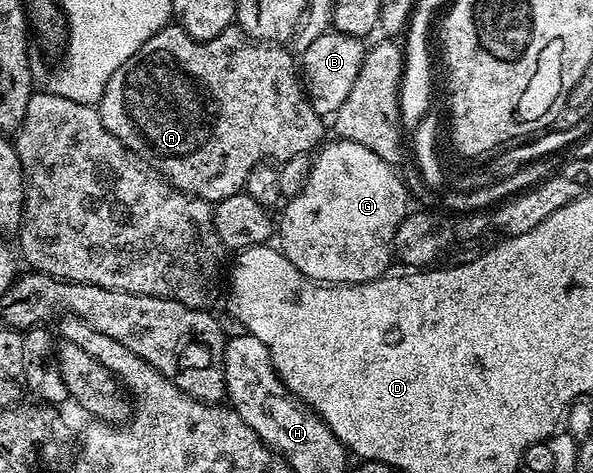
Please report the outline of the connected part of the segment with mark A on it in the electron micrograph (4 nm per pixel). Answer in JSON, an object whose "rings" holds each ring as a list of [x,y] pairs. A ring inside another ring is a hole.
{"rings":[[[169,23],[164,29],[154,33],[128,61],[121,63],[121,67],[117,67],[117,71],[113,71],[97,106],[101,115],[101,123],[105,123],[109,135],[116,137],[130,151],[132,157],[142,162],[146,168],[158,173],[160,177],[167,178],[182,193],[189,193],[192,197],[199,197],[208,203],[229,199],[229,195],[244,192],[249,179],[249,171],[253,171],[253,167],[270,161],[282,163],[293,159],[293,155],[310,154],[312,151],[318,150],[324,140],[324,118],[319,116],[307,100],[307,94],[300,82],[300,74],[297,72],[296,58],[294,56],[291,58],[283,49],[286,48],[279,43],[252,41],[238,27],[221,31],[221,35],[208,41],[198,41],[190,37],[179,24]]]}

